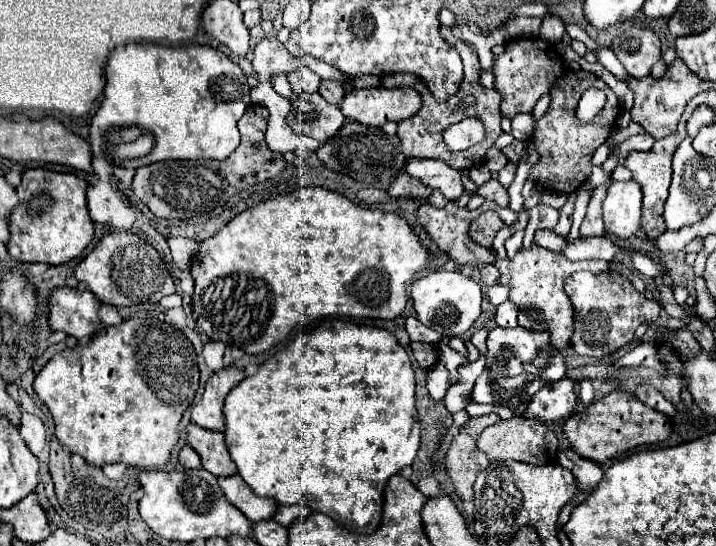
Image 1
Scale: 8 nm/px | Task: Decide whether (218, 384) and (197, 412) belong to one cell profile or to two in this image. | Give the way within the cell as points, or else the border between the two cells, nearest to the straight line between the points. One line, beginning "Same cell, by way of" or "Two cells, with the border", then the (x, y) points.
Same cell, by way of (216, 404)

